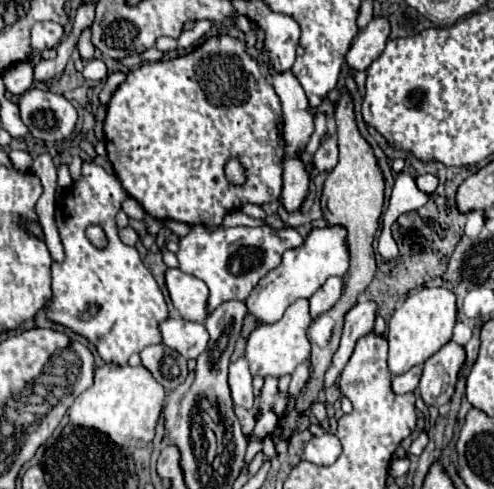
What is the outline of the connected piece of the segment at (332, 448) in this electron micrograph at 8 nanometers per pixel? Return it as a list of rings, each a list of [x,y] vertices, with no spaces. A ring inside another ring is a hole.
[[[322,434],[314,436],[306,448],[304,448],[304,460],[316,464],[316,466],[330,466],[338,460],[342,452],[340,440],[334,434]]]

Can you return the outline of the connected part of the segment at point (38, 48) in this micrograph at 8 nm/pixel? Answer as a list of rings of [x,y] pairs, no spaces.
[[[38,22],[32,28],[32,44],[34,44],[34,60],[40,58],[44,48],[56,48],[64,36],[64,28],[56,22]]]

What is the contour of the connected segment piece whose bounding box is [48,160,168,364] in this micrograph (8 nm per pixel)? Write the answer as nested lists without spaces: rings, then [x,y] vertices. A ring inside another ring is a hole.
[[[92,160],[82,164],[82,180],[72,184],[72,190],[62,196],[56,204],[56,226],[60,230],[60,238],[64,244],[64,262],[52,266],[52,298],[48,302],[48,318],[68,326],[70,330],[86,336],[100,352],[104,362],[116,362],[116,364],[128,364],[128,358],[134,352],[140,352],[142,348],[150,344],[162,344],[160,334],[160,322],[168,318],[168,306],[164,300],[162,290],[158,288],[154,276],[146,270],[142,264],[138,252],[134,246],[126,246],[118,238],[116,228],[116,212],[120,210],[120,204],[128,198],[124,192],[120,180],[114,174],[106,174],[104,168],[96,166]],[[98,224],[108,238],[108,244],[104,250],[98,250],[88,238],[86,228]]]

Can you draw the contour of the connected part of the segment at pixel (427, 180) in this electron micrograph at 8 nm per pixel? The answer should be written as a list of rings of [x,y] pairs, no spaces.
[[[422,174],[422,176],[416,178],[416,182],[418,182],[418,188],[428,192],[428,194],[432,194],[436,190],[436,186],[438,186],[438,178],[434,174]]]

